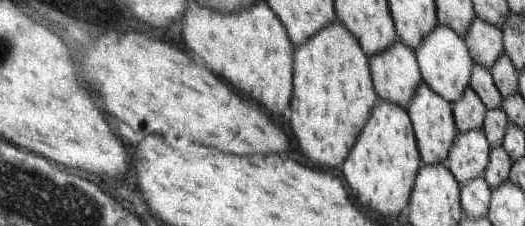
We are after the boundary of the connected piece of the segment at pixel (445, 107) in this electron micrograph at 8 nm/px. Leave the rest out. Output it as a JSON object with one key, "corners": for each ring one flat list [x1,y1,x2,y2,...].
{"corners":[[422,83,417,94,411,99,408,112,413,123,414,133,417,136,422,163,424,165,444,163,453,139,457,134,450,104,430,87,426,86,425,83]]}

